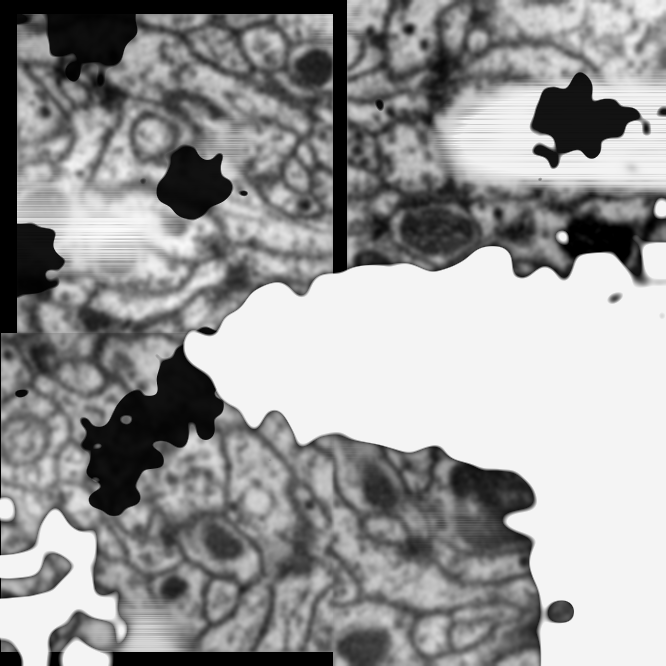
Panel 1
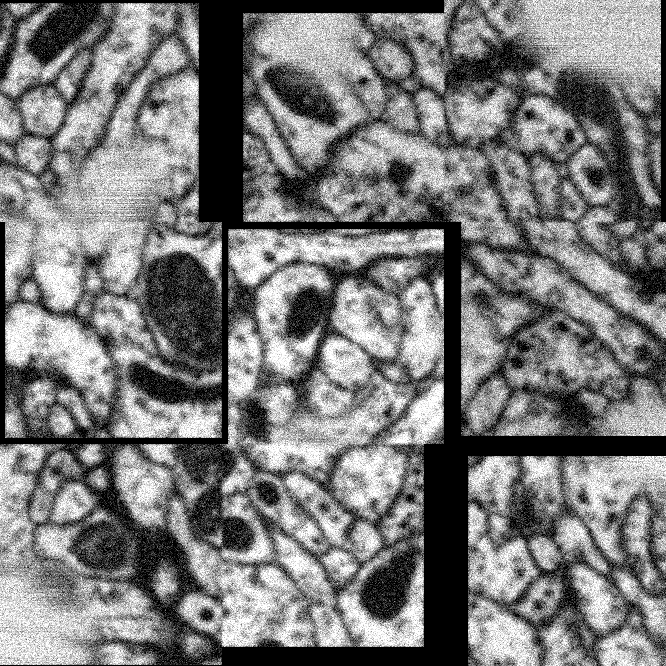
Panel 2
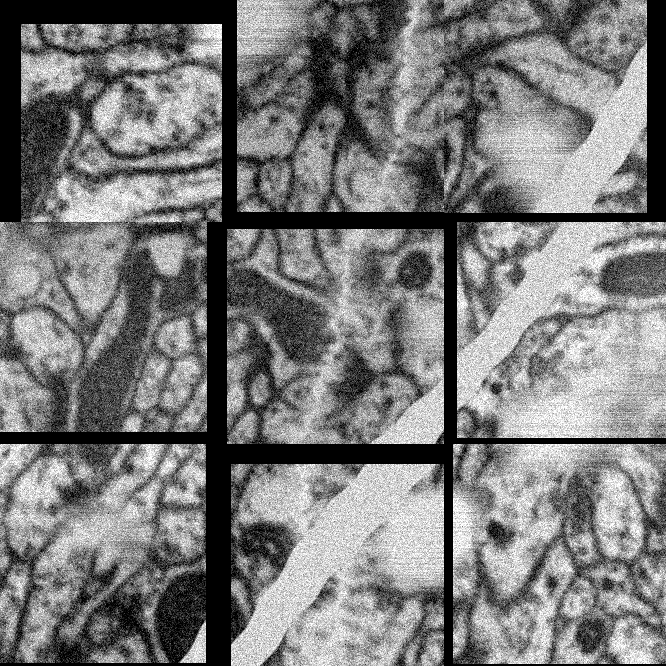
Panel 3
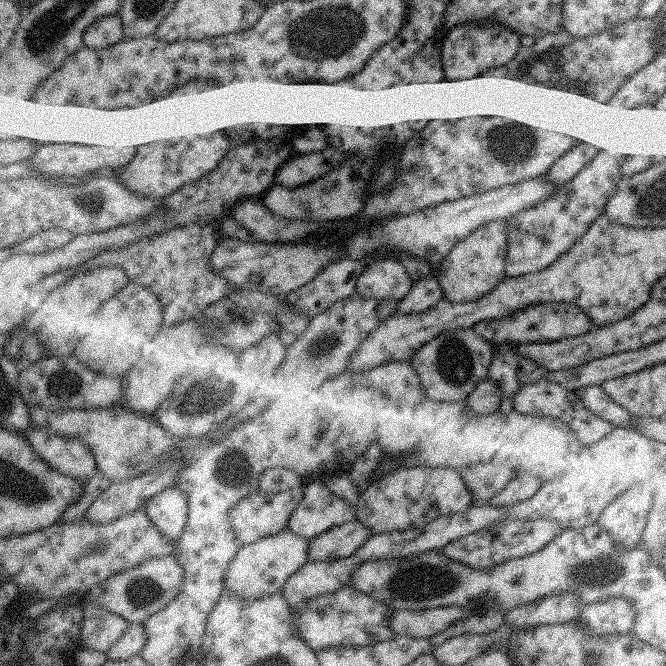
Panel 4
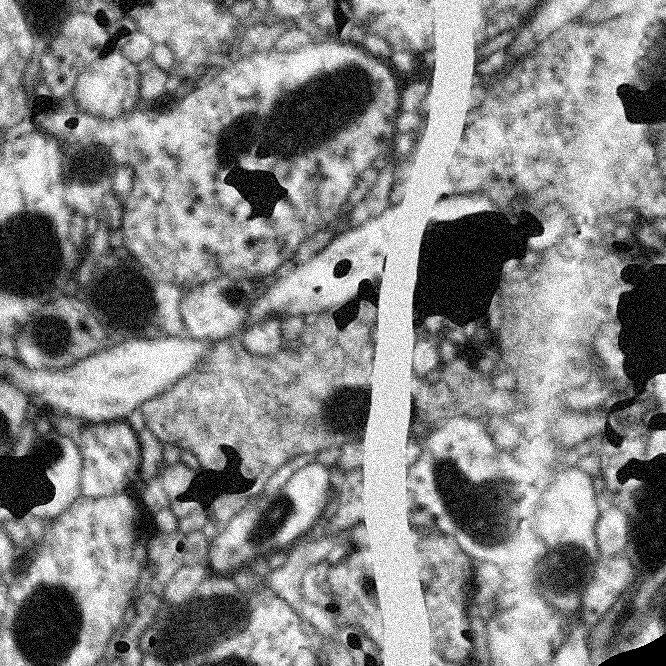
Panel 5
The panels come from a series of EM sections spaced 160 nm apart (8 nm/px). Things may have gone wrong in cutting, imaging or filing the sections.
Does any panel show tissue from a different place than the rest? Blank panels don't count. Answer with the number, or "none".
5

